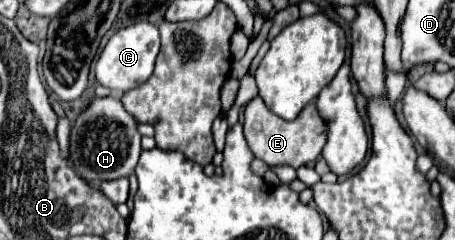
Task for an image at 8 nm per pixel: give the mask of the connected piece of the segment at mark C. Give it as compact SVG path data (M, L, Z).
M150 22L130 24L122 30L118 30L104 46L104 50L94 66L96 80L102 86L106 86L118 94L128 92L128 90L144 84L152 76L158 50L160 50L160 36L158 36L158 28L154 24L150 24Z

